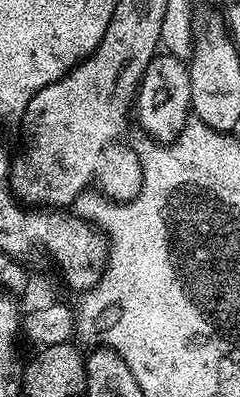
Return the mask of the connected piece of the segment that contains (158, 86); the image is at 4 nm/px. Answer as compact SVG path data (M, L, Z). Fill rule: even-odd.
M157 53L146 65L146 73L140 82L140 89L134 100L134 119L140 122L149 140L169 144L177 142L182 129L190 121L192 94L190 93L190 73L188 63L176 55Z

